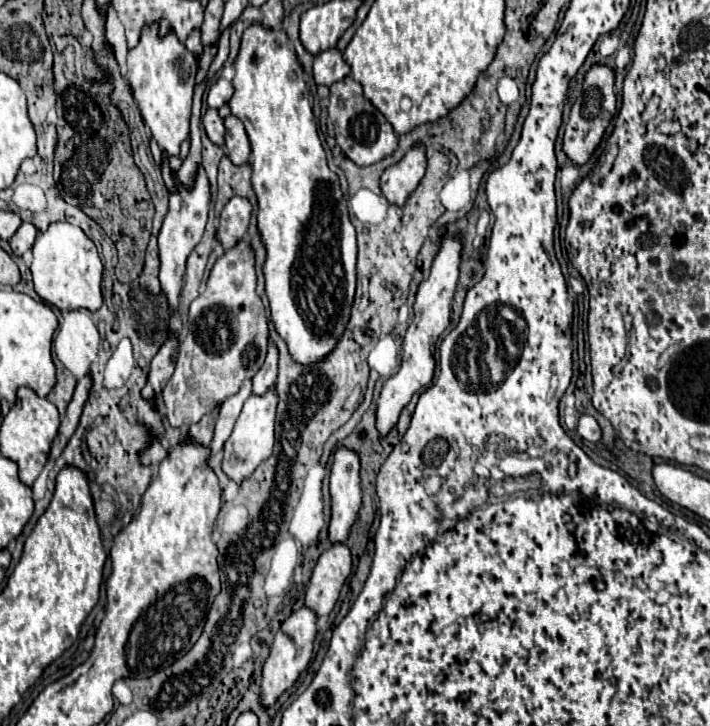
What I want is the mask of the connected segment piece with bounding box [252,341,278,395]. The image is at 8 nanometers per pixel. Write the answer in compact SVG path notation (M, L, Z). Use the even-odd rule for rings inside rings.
M270 341L268 343L268 355L264 365L258 369L258 373L252 377L254 383L254 393L262 395L268 391L268 387L272 387L276 383L276 373L278 373L278 349L276 345Z

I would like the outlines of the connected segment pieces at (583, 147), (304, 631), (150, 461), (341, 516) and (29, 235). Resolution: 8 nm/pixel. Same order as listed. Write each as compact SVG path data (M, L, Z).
M592 65L584 77L584 93L576 99L570 111L570 119L564 133L564 153L576 163L584 165L594 149L598 147L610 119L616 113L616 95L614 95L614 71L608 65Z
M300 607L294 611L282 625L280 631L274 637L274 645L270 649L270 655L264 663L264 679L262 679L262 703L264 707L270 707L288 687L292 687L298 679L298 675L308 667L312 649L314 649L314 637L316 637L316 621L318 615L310 607Z
M152 441L150 447L140 453L140 461L142 461L144 465L156 465L156 463L160 463L166 455L168 455L168 453L166 453L164 447L160 445L160 441Z
M348 447L336 449L330 469L330 495L332 495L330 541L344 543L362 505L360 459L354 449Z
M22 223L20 229L10 239L10 247L12 247L14 255L22 255L22 253L30 251L34 245L34 237L36 237L36 227L32 223Z

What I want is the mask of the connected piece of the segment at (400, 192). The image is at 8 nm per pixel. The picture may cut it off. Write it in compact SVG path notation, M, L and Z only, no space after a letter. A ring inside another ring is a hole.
M412 145L412 149L402 157L402 161L382 173L382 195L394 205L404 205L410 193L418 187L420 179L424 177L424 171L426 149L424 145Z

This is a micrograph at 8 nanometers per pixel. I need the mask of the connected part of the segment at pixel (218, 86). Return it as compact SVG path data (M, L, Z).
M220 77L212 87L210 87L210 91L208 91L208 107L222 107L222 105L226 105L228 101L230 101L230 97L232 97L232 93L234 93L234 87L232 87L232 83L230 81L226 81L224 77Z

